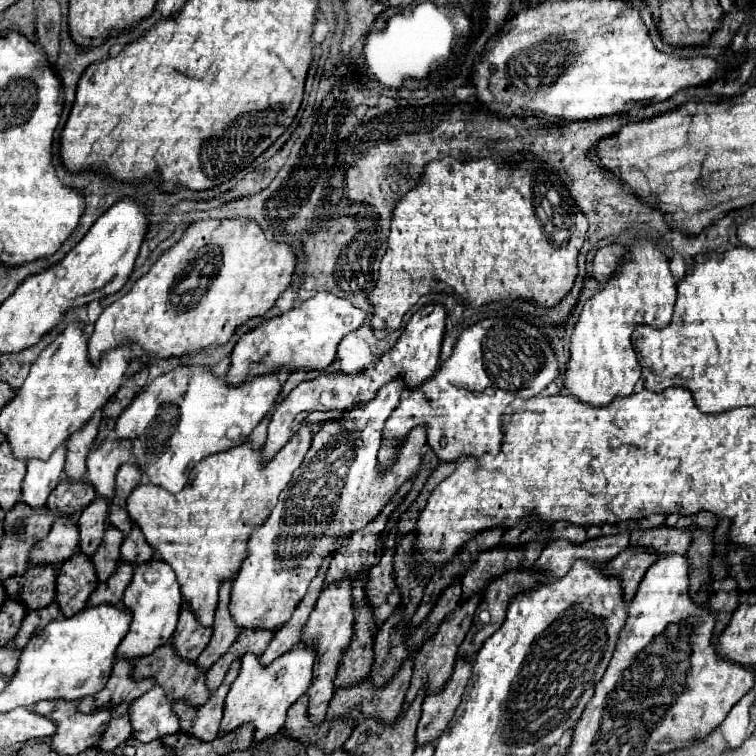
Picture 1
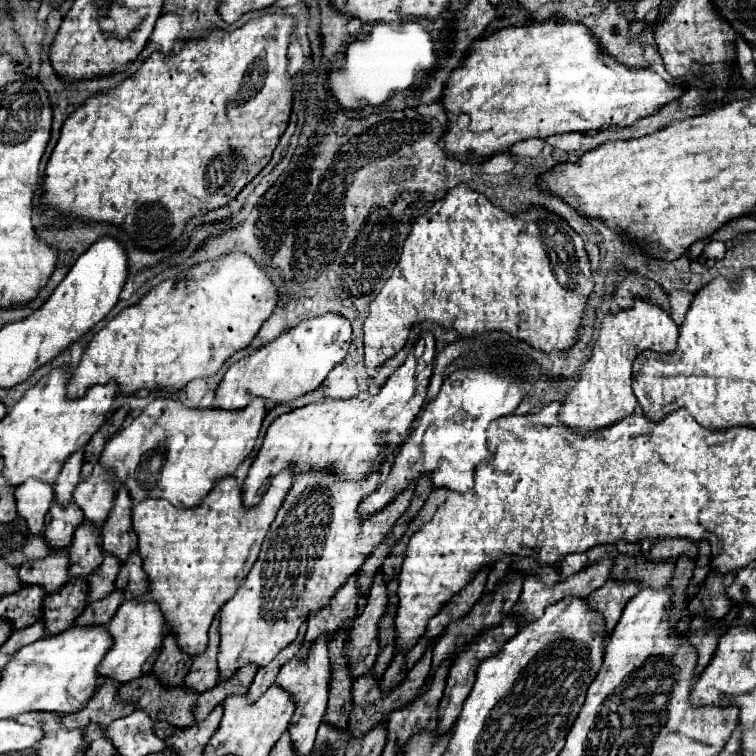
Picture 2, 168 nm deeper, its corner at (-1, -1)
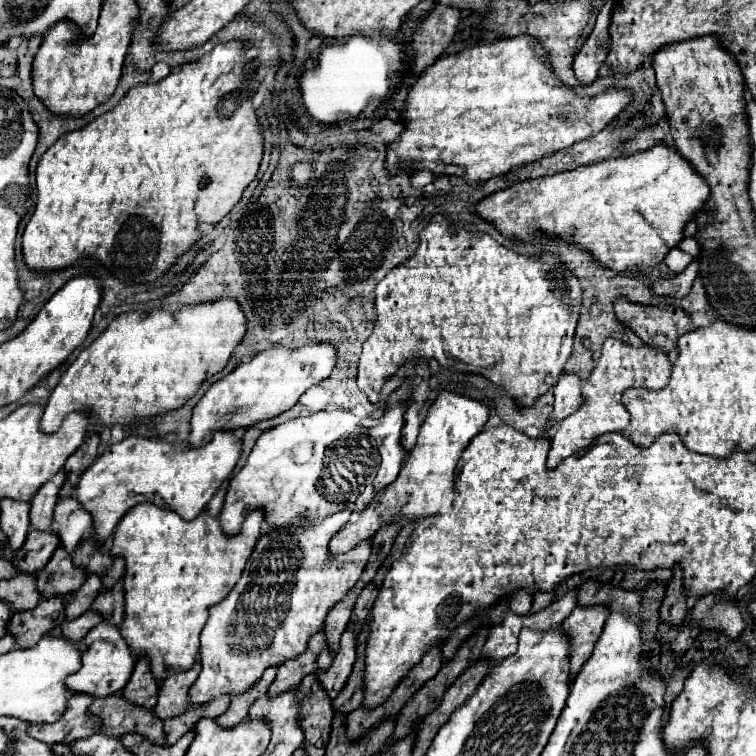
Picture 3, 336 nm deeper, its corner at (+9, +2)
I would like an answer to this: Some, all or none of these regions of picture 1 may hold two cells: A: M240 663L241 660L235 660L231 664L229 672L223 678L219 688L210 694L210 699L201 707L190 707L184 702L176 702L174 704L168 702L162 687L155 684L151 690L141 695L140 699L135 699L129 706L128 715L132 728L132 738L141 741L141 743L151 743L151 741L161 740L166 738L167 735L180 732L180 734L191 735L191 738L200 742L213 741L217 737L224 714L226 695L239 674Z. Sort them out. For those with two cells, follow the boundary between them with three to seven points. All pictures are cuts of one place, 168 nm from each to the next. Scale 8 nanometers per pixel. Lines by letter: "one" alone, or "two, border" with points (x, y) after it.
A: two, border (172, 704), (171, 712), (177, 719), (179, 731)

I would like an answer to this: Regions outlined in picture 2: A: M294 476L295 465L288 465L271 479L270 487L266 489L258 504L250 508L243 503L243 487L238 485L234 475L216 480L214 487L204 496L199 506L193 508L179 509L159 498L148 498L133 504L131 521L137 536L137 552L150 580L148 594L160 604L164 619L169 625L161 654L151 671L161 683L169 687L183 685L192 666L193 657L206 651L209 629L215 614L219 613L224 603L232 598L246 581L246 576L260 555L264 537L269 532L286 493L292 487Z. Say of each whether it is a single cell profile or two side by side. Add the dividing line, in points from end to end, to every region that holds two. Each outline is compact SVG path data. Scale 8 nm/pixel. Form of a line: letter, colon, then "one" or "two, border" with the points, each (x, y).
A: two, border (168, 630), (174, 635), (177, 643), (193, 656)

